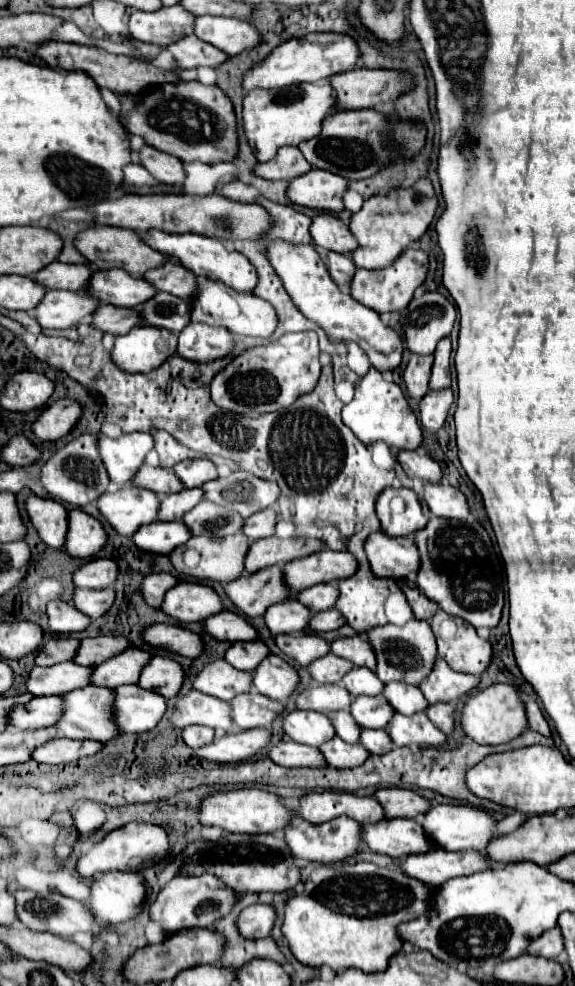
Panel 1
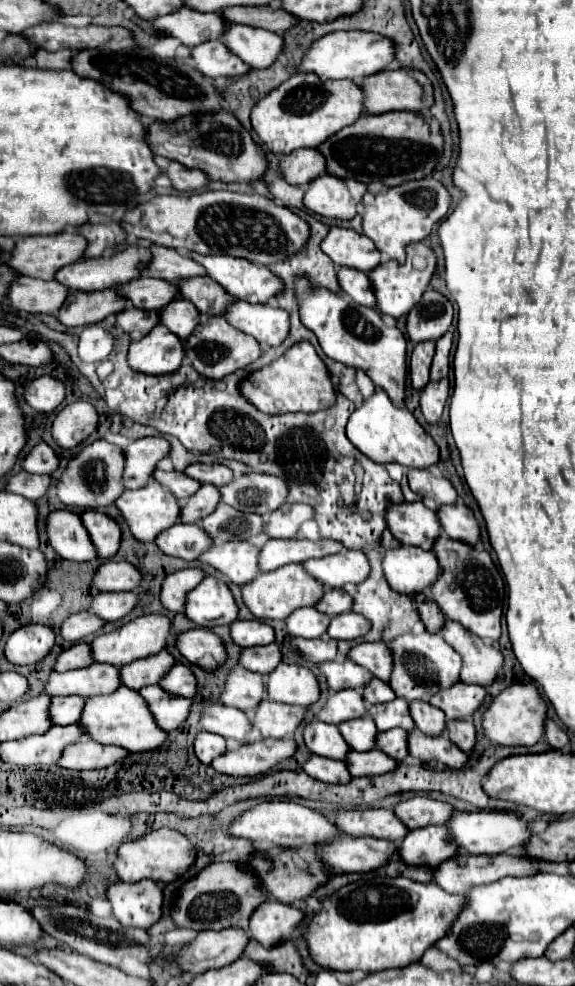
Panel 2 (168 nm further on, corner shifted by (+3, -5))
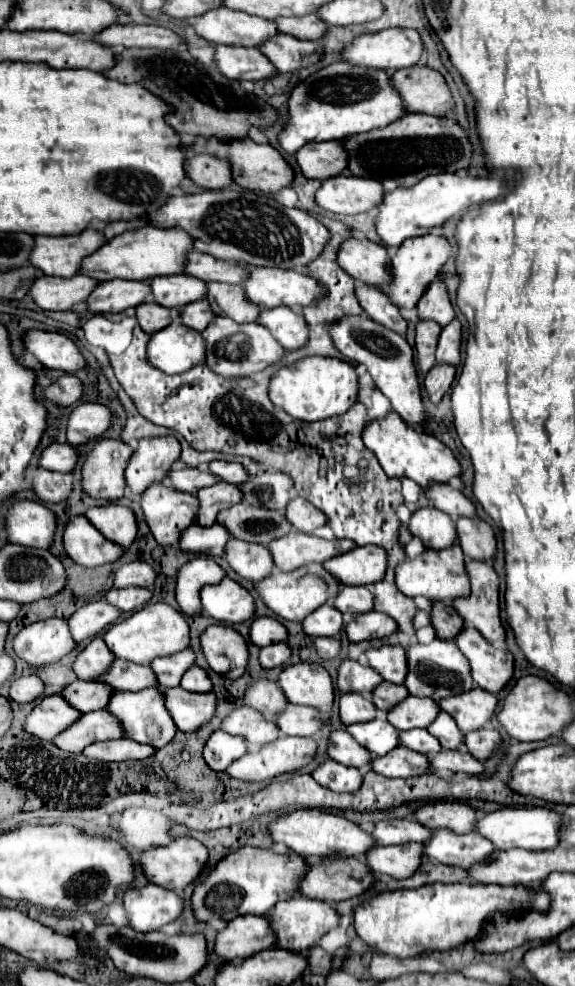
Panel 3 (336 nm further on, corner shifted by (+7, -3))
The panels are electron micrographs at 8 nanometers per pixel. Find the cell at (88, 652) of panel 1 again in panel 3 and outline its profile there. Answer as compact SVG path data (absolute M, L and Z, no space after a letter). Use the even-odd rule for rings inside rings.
M152 603L132 613L124 621L112 625L108 631L104 631L102 641L108 645L114 657L120 657L138 665L148 665L154 657L172 655L188 647L188 623L184 621L182 613L172 609L170 605Z

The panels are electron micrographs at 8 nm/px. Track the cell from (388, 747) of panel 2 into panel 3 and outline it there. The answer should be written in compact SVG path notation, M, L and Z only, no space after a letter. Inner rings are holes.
M410 729L410 731L400 731L400 745L406 749L412 749L416 753L438 753L442 749L438 745L436 737L430 737L426 729Z

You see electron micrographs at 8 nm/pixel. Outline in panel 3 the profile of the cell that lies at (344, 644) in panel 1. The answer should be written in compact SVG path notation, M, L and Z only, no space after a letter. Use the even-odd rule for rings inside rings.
M398 645L370 647L366 653L368 665L390 683L402 683L406 677L406 651Z

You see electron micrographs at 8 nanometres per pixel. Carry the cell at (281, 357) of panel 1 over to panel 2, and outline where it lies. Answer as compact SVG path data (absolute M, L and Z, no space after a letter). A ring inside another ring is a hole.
M308 341L296 343L280 359L266 365L262 371L254 371L240 383L242 395L256 405L260 411L278 415L278 413L318 413L334 405L336 387L330 381L330 373L324 361L318 357L314 347Z

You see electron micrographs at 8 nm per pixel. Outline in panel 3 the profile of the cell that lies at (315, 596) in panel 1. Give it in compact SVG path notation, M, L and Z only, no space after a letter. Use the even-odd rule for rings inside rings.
M340 587L340 591L332 599L332 605L344 615L370 611L372 609L370 589L368 587Z

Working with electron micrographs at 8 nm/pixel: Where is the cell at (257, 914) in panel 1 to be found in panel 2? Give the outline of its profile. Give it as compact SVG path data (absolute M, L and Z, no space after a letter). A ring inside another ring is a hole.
M270 899L262 903L250 917L250 937L258 939L258 943L266 943L266 947L274 947L274 943L290 939L302 919L302 909Z

